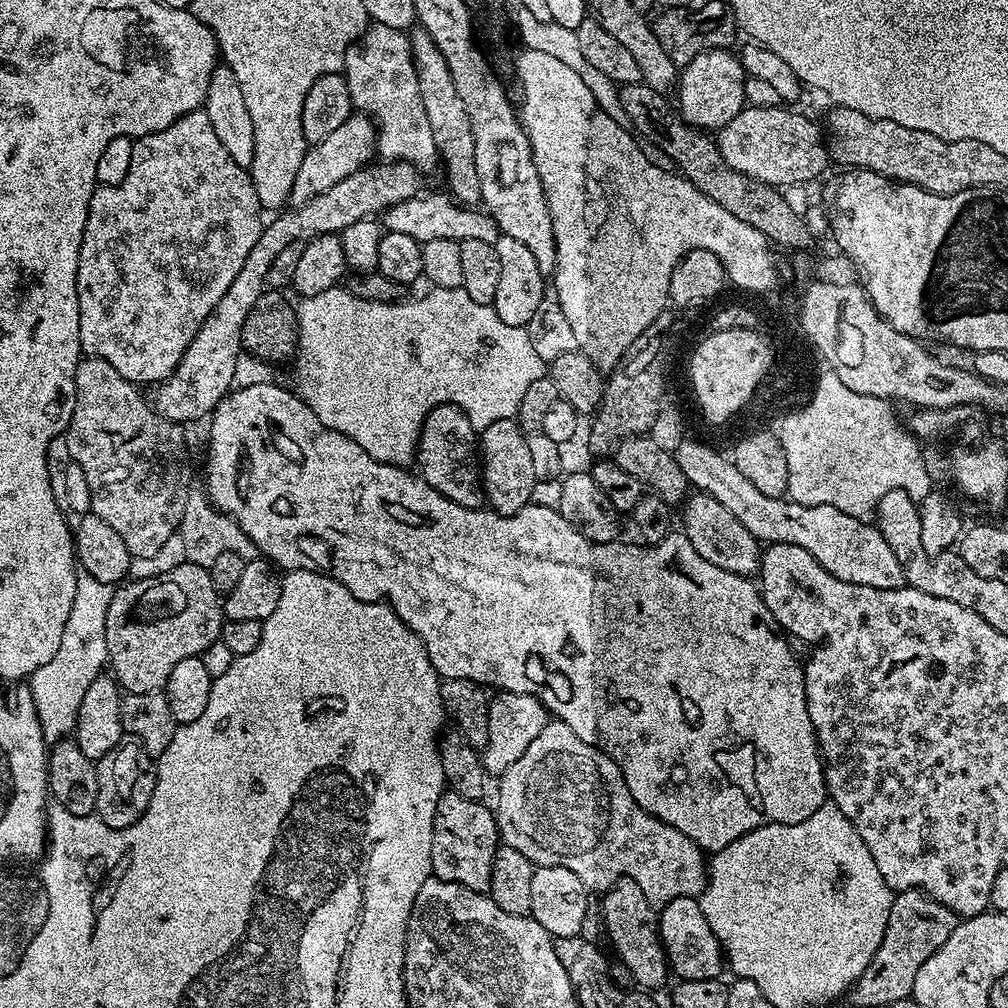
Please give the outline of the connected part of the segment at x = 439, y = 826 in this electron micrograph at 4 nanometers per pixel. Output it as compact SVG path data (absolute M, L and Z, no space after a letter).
M451 790L441 796L432 827L432 876L438 880L454 882L475 892L487 893L490 870L498 847L496 818L491 807L480 800L462 798Z

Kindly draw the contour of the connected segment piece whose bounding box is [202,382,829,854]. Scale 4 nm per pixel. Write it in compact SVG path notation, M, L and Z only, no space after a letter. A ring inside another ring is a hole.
M276 383L236 388L220 399L211 414L213 425L206 459L202 464L205 472L203 483L212 507L237 523L257 547L261 557L284 570L301 568L332 576L342 582L354 598L371 604L383 602L393 608L400 621L414 630L426 646L426 654L437 676L446 680L466 678L492 690L538 698L549 713L555 719L566 722L566 726L570 726L582 742L590 742L590 746L602 750L614 761L618 770L622 770L622 778L634 802L638 802L642 810L686 834L686 838L704 849L705 853L721 852L730 846L730 842L767 824L806 822L814 810L826 803L829 795L824 781L824 759L820 756L820 743L810 722L801 661L796 661L788 645L789 637L776 623L759 587L749 577L730 573L706 562L691 546L690 538L680 530L673 530L664 540L647 546L621 542L600 544L583 536L555 507L547 508L539 502L527 504L513 516L499 516L497 512L484 508L458 506L458 502L450 502L450 498L438 494L438 490L434 490L434 486L426 483L424 477L415 471L370 458L358 442L322 426L314 410L310 410L310 406L306 406L293 389L291 392Z

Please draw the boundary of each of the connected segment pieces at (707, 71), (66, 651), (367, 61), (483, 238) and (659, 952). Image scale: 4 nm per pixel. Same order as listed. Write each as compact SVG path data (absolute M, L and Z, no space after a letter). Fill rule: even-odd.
M728 48L706 49L689 64L685 64L678 76L678 111L686 123L701 130L719 130L746 107L744 81L746 73L740 65L740 57Z
M77 575L74 586L74 606L70 606L70 618L66 618L66 630L62 630L62 642L54 658L46 666L38 666L30 677L34 698L34 710L44 731L45 741L55 742L67 737L76 727L78 706L90 688L90 682L100 676L108 664L106 650L106 610L112 601L113 585L98 582L98 578Z
M373 23L346 50L342 75L348 83L353 109L375 123L379 159L421 170L435 165L438 153L422 106L422 94L418 94L418 74L408 38L407 31Z
M436 192L433 196L417 194L409 200L403 200L385 208L382 213L383 227L394 234L406 234L417 240L420 245L434 242L434 238L450 238L458 241L478 238L478 242L495 244L502 233L492 216L475 207L465 206L453 200L451 195L441 192Z
M627 878L617 880L613 888L603 893L602 911L604 928L608 931L608 944L617 952L619 963L630 970L633 981L641 989L653 990L664 979L669 979L668 956L664 953L664 943L660 941L657 909L642 894L638 882Z

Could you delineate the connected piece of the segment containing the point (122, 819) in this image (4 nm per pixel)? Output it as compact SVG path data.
M122 742L114 746L101 760L95 761L98 774L98 802L95 815L111 828L125 828L140 819L140 815L148 809L150 798L156 785L156 765L139 744Z

